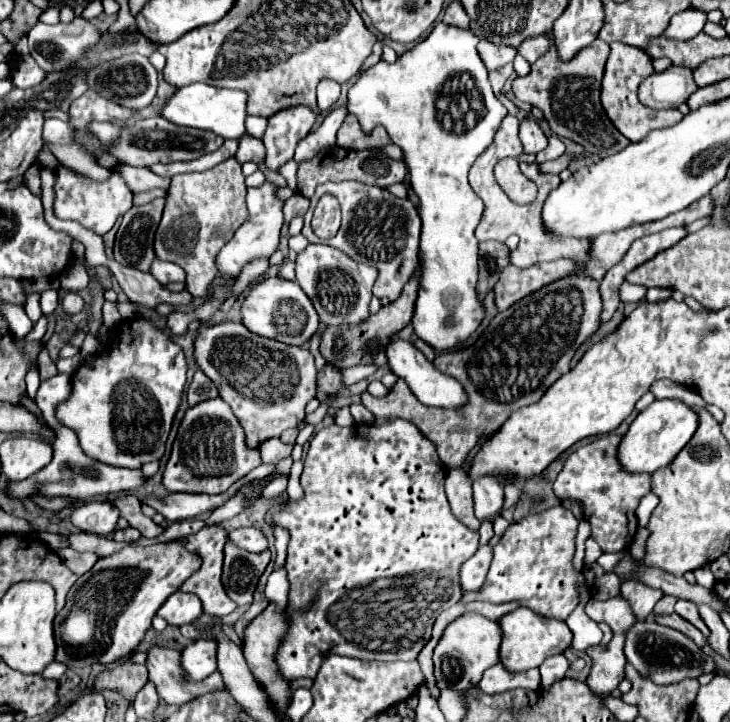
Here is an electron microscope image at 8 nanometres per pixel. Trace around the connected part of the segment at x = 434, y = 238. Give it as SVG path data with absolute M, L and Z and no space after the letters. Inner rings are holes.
M439 22L431 34L419 42L415 48L407 50L395 64L377 62L369 70L365 70L355 84L349 88L347 108L351 114L359 118L359 124L365 132L371 132L375 124L381 124L391 136L393 144L397 144L405 154L405 164L411 174L411 188L421 200L419 216L423 220L421 228L421 286L419 298L413 314L415 334L433 346L435 352L447 352L463 344L483 322L485 308L477 296L475 284L479 276L479 242L475 238L475 228L483 214L483 202L469 186L467 174L475 158L491 144L501 120L507 114L507 108L497 100L487 80L487 68L477 52L479 38L471 34L471 30L447 26ZM455 104L461 118L473 118L471 128L463 132L453 132L443 128L439 118L451 118L449 106Z

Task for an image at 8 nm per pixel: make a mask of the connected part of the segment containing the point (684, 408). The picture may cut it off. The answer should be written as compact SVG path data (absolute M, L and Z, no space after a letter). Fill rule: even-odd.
M655 400L633 420L627 436L619 446L619 460L629 472L649 472L671 464L681 448L691 440L699 426L699 416L681 400Z

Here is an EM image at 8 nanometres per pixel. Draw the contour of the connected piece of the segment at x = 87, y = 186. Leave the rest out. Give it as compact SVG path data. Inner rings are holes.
M59 166L55 170L55 200L53 214L61 220L77 220L81 226L93 230L95 234L107 234L119 216L123 216L133 204L133 192L127 188L125 180L111 170L111 176L103 182L95 182L85 174L79 174L67 166Z

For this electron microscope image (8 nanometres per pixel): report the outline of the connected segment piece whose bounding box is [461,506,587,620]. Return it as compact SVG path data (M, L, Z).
M563 506L527 516L521 522L513 522L493 548L493 562L483 588L477 594L463 594L461 602L481 600L501 604L519 600L521 606L531 608L547 618L567 620L567 616L579 604L577 584L587 586L585 576L575 572L571 562L575 554L577 524L579 520Z

